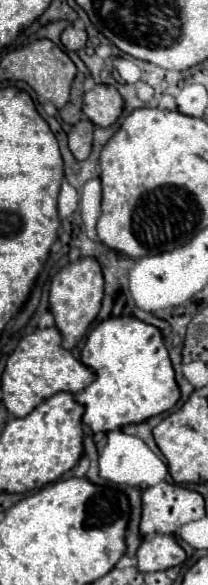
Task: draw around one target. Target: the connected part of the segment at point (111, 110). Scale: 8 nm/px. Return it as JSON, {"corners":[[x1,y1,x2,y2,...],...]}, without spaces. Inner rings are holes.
{"corners":[[96,85,92,91,84,95,82,111,84,115,98,127,110,127,122,113,124,101,116,87]]}

